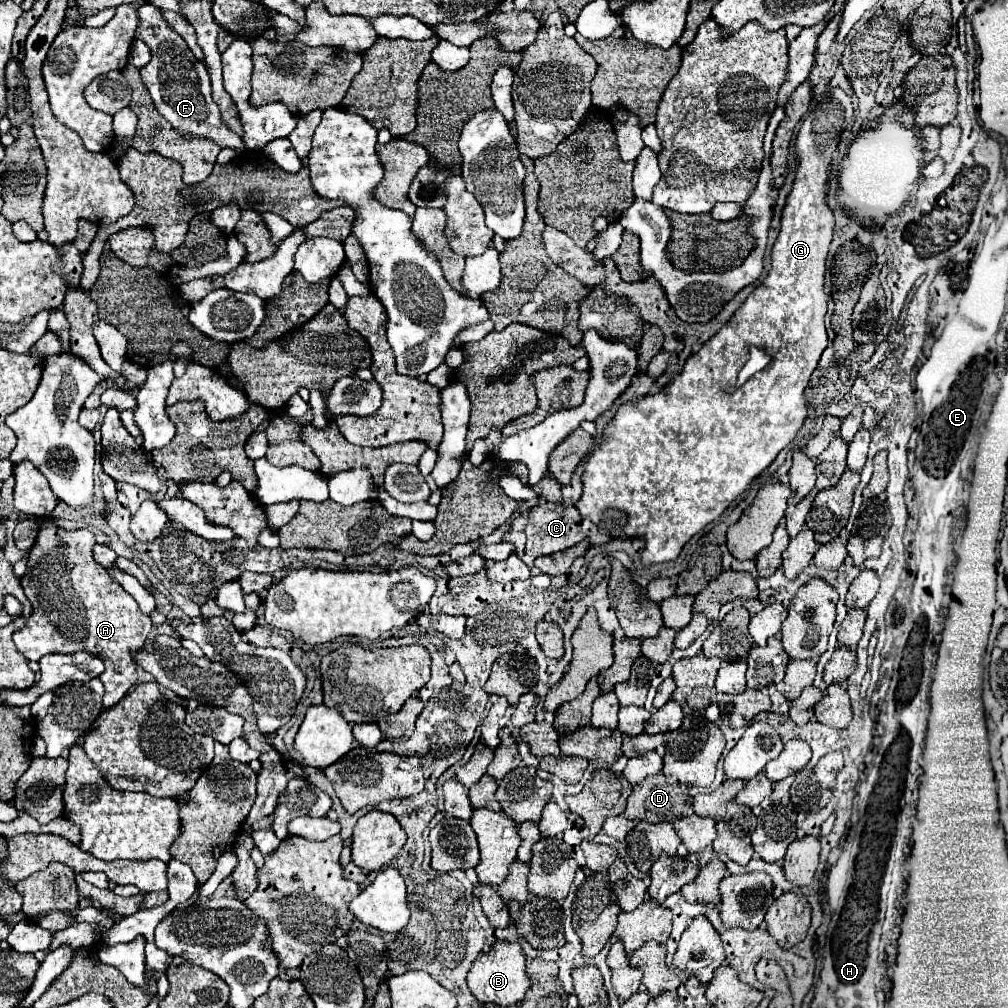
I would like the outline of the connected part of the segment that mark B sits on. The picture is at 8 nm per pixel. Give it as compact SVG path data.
M497 942L495 946L491 946L487 954L485 952L479 954L467 974L467 984L475 1000L481 1004L487 1004L487 1002L497 1004L497 1006L519 1004L525 992L531 988L531 980L525 976L525 954L521 946L517 942L513 944Z

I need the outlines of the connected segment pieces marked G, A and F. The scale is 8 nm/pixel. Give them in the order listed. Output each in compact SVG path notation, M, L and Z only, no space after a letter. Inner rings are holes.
M827 86L827 92L815 98L795 140L795 180L781 214L781 230L771 250L771 270L767 278L753 290L733 318L685 362L683 372L675 376L663 392L627 402L617 410L613 422L603 432L601 444L595 446L585 464L583 494L575 508L583 518L591 518L601 534L611 538L643 538L643 566L675 560L685 542L717 520L727 506L749 488L753 478L763 474L775 456L793 442L803 426L807 414L803 390L827 348L827 296L823 292L823 276L833 236L833 214L825 202L827 168L831 164L831 154L837 150L843 126L849 126L853 120L851 98L843 90ZM751 346L765 350L771 356L771 364L749 378L741 388L725 392L717 380L721 380L721 376L737 376L745 364L745 348Z
M29 460L17 464L13 476L17 480L17 484L15 484L15 510L39 520L39 534L37 534L33 548L29 550L27 572L21 578L23 592L27 596L27 600L31 602L33 612L27 618L25 628L13 632L15 646L19 648L19 652L27 660L33 660L33 662L41 660L45 654L55 654L55 652L73 654L73 652L85 650L85 652L95 654L105 664L105 672L99 676L103 686L105 686L103 708L111 708L129 690L133 690L137 686L137 670L135 670L137 666L135 666L133 656L137 650L143 648L143 644L147 640L147 634L151 630L151 618L141 614L137 602L109 576L107 568L103 568L101 564L95 562L95 558L93 558L93 546L95 546L93 532L89 532L89 530L67 532L67 530L55 526L51 512L57 506L57 496L49 488L45 476Z
M143 4L137 8L139 26L135 38L143 40L151 48L151 62L141 68L141 80L147 86L157 112L173 126L173 130L183 138L207 138L221 148L233 148L235 152L245 152L245 144L219 120L219 108L211 98L211 82L207 68L201 60L193 56L189 46L179 34L175 34L169 24L163 20L161 10L153 4ZM179 78L179 82L175 80Z

